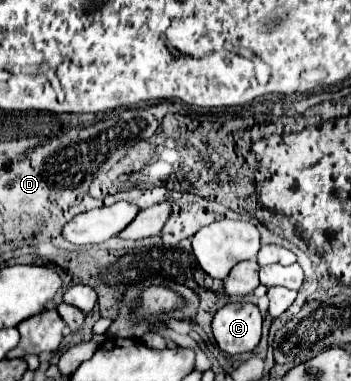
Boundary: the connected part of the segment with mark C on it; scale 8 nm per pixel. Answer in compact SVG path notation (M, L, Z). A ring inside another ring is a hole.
M226 303L212 319L212 331L222 351L236 355L252 351L262 333L262 315L252 303Z

